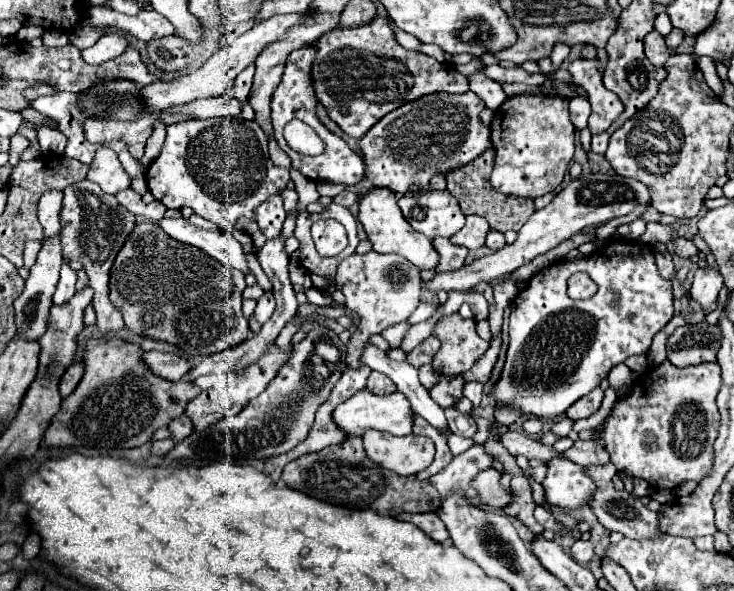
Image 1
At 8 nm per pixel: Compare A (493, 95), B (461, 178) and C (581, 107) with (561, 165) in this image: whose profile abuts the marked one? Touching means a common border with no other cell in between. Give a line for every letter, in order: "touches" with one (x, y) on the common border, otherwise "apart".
A: touches (501, 104)
B: touches (496, 188)
C: touches (569, 116)

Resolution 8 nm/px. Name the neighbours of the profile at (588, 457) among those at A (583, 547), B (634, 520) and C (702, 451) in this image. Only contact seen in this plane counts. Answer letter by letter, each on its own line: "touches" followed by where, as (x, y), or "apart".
A: apart
B: touches (596, 464)
C: touches (604, 447)

